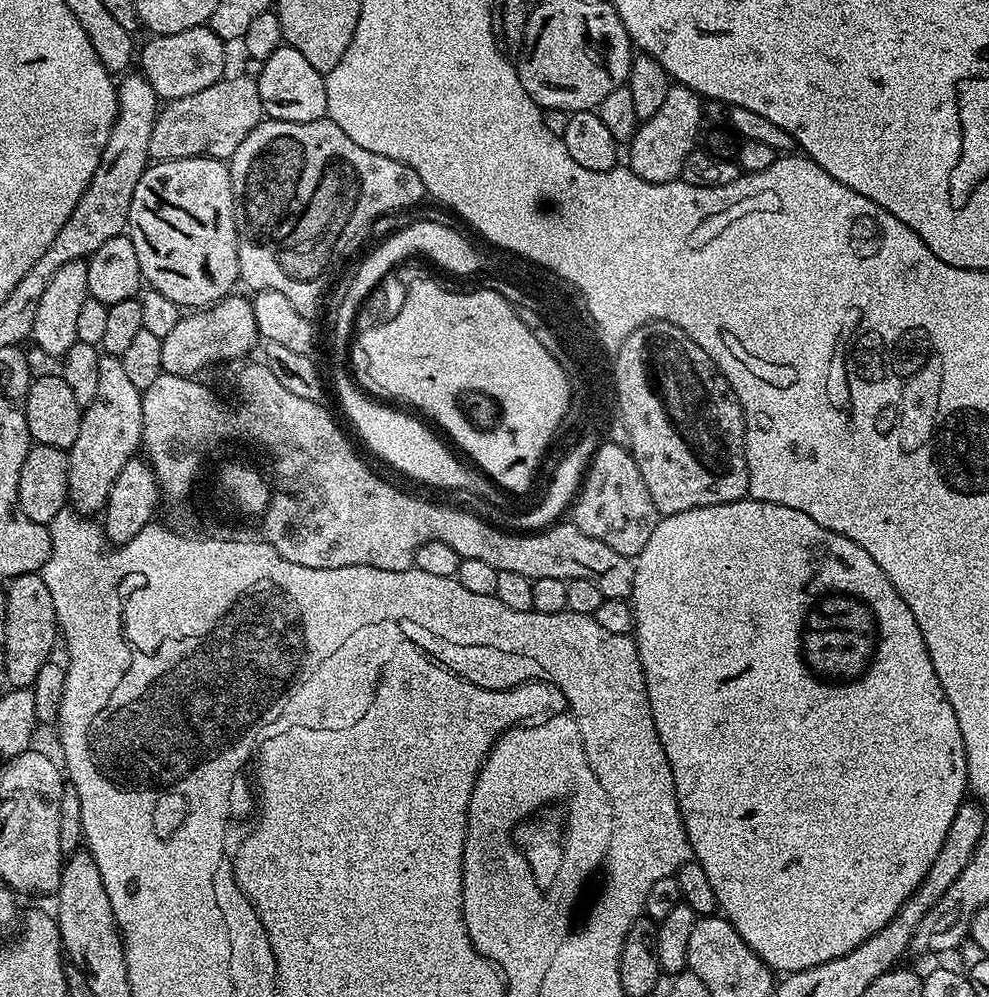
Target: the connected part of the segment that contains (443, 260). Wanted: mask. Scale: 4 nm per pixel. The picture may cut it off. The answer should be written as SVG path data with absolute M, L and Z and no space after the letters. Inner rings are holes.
M420 220L406 227L403 225L376 246L359 264L352 278L347 281L346 294L335 309L336 316L332 326L332 346L330 348L332 352L340 354L340 360L346 360L348 357L348 347L351 344L352 333L355 332L357 310L364 303L369 289L378 278L386 274L390 266L402 262L404 257L412 254L412 248L420 248L420 252L436 257L441 265L448 265L448 268L453 268L457 273L467 276L477 275L483 269L481 252L463 234L452 226L434 220Z

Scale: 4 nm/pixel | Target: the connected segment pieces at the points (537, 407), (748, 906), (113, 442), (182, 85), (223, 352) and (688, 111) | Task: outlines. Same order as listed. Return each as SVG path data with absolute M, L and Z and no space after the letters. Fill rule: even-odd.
M416 284L416 288L412 288L412 296L408 296L408 304L404 304L404 312L400 312L400 316L396 316L392 324L375 328L360 336L360 344L352 345L356 348L356 368L360 368L360 377L369 383L370 388L375 386L383 392L416 400L416 404L420 404L420 408L428 408L428 412L432 412L432 416L436 416L436 420L440 420L440 424L444 424L444 428L448 428L448 432L452 432L452 436L456 436L456 440L460 440L460 444L464 444L464 448L468 448L468 452L472 452L472 456L476 456L476 460L480 460L480 464L484 464L484 468L488 468L488 472L496 476L496 480L504 480L508 488L520 488L524 493L531 489L532 475L535 474L552 435L556 436L560 432L560 424L573 403L574 395L563 367L547 352L546 346L542 346L538 338L534 338L511 301L498 292L492 296L448 296L448 292L432 288L432 284Z
M751 498L714 506L702 506L694 510L686 510L682 514L657 519L654 534L650 534L646 546L642 546L642 550L634 558L634 563L636 569L630 603L636 649L646 678L646 694L650 698L650 710L654 714L654 726L658 730L662 750L674 774L676 801L686 830L686 838L690 842L696 863L702 866L702 870L706 870L706 878L710 878L710 886L714 886L714 898L719 911L725 920L731 922L734 930L742 934L746 946L750 946L750 950L754 950L754 954L758 954L758 958L762 958L762 962L776 974L801 972L810 966L818 966L822 962L842 958L842 954L850 954L855 948L862 946L866 938L878 934L878 930L886 926L886 922L890 922L900 913L906 898L910 898L910 894L916 892L916 887L934 866L934 858L938 858L938 850L942 850L942 842L946 842L950 822L954 822L954 814L958 814L969 791L968 763L964 753L962 730L958 730L958 718L954 714L954 706L950 706L942 690L942 682L938 682L938 674L934 674L934 662L930 662L930 654L926 650L922 630L918 630L918 622L914 622L914 614L910 614L910 606L902 602L890 578L882 574L878 562L874 562L874 558L870 558L870 554L866 554L862 546L850 542L850 538L842 534L834 534L834 530L826 530L826 526L818 526L818 522L814 522L814 518L810 518L807 514L802 514L802 510L790 510L790 506L778 506L774 502L762 502Z
M108 353L100 355L98 362L98 390L94 402L83 409L78 437L68 450L68 497L73 509L83 516L101 513L109 500L114 479L122 472L126 462L132 460L143 443L143 393L131 384L120 357Z
M206 24L184 28L182 31L179 31L178 34L155 35L150 39L152 40L143 48L141 54L139 51L139 71L141 75L145 76L147 81L150 82L151 88L154 90L157 99L161 101L167 102L169 100L177 100L178 98L186 98L187 95L198 94L199 91L206 90L210 86L216 84L217 81L223 79L227 71L227 69L225 69L225 41L218 38L218 36L214 34L212 28L209 28Z
M229 294L223 300L203 309L181 315L178 326L162 340L162 366L175 376L195 377L196 372L211 366L215 360L236 360L244 356L255 344L258 333L254 322L252 301L246 295Z
M669 87L662 107L654 114L654 118L643 121L634 138L628 141L627 167L638 174L638 178L646 178L646 182L665 184L680 179L682 162L686 162L686 154L697 147L696 135L700 132L700 123L705 123L705 120L706 108L701 96L689 88Z

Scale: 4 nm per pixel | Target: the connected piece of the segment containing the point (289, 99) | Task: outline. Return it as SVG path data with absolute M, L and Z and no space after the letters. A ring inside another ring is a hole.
M287 46L274 50L274 54L263 61L262 72L255 77L255 82L267 119L305 124L327 117L325 73L314 70L303 54Z

